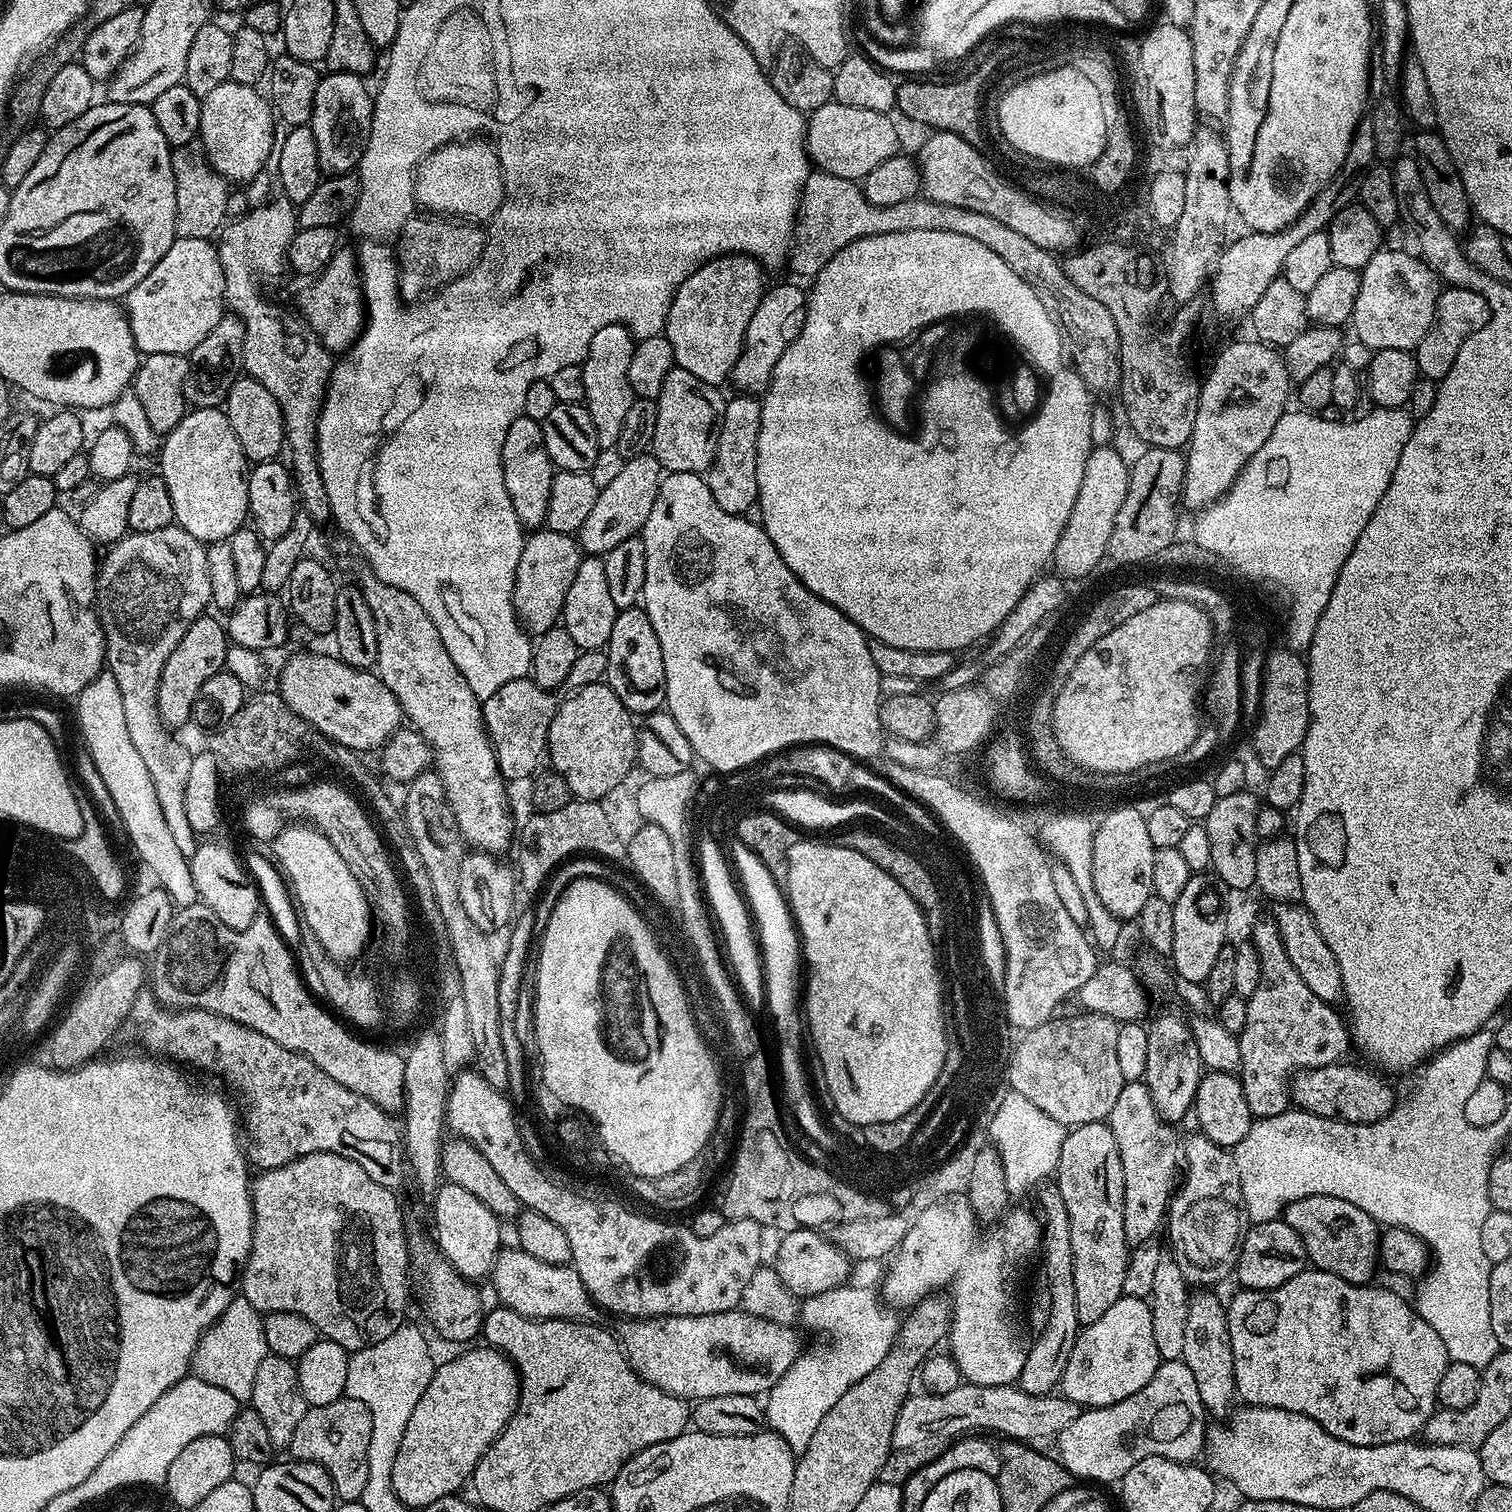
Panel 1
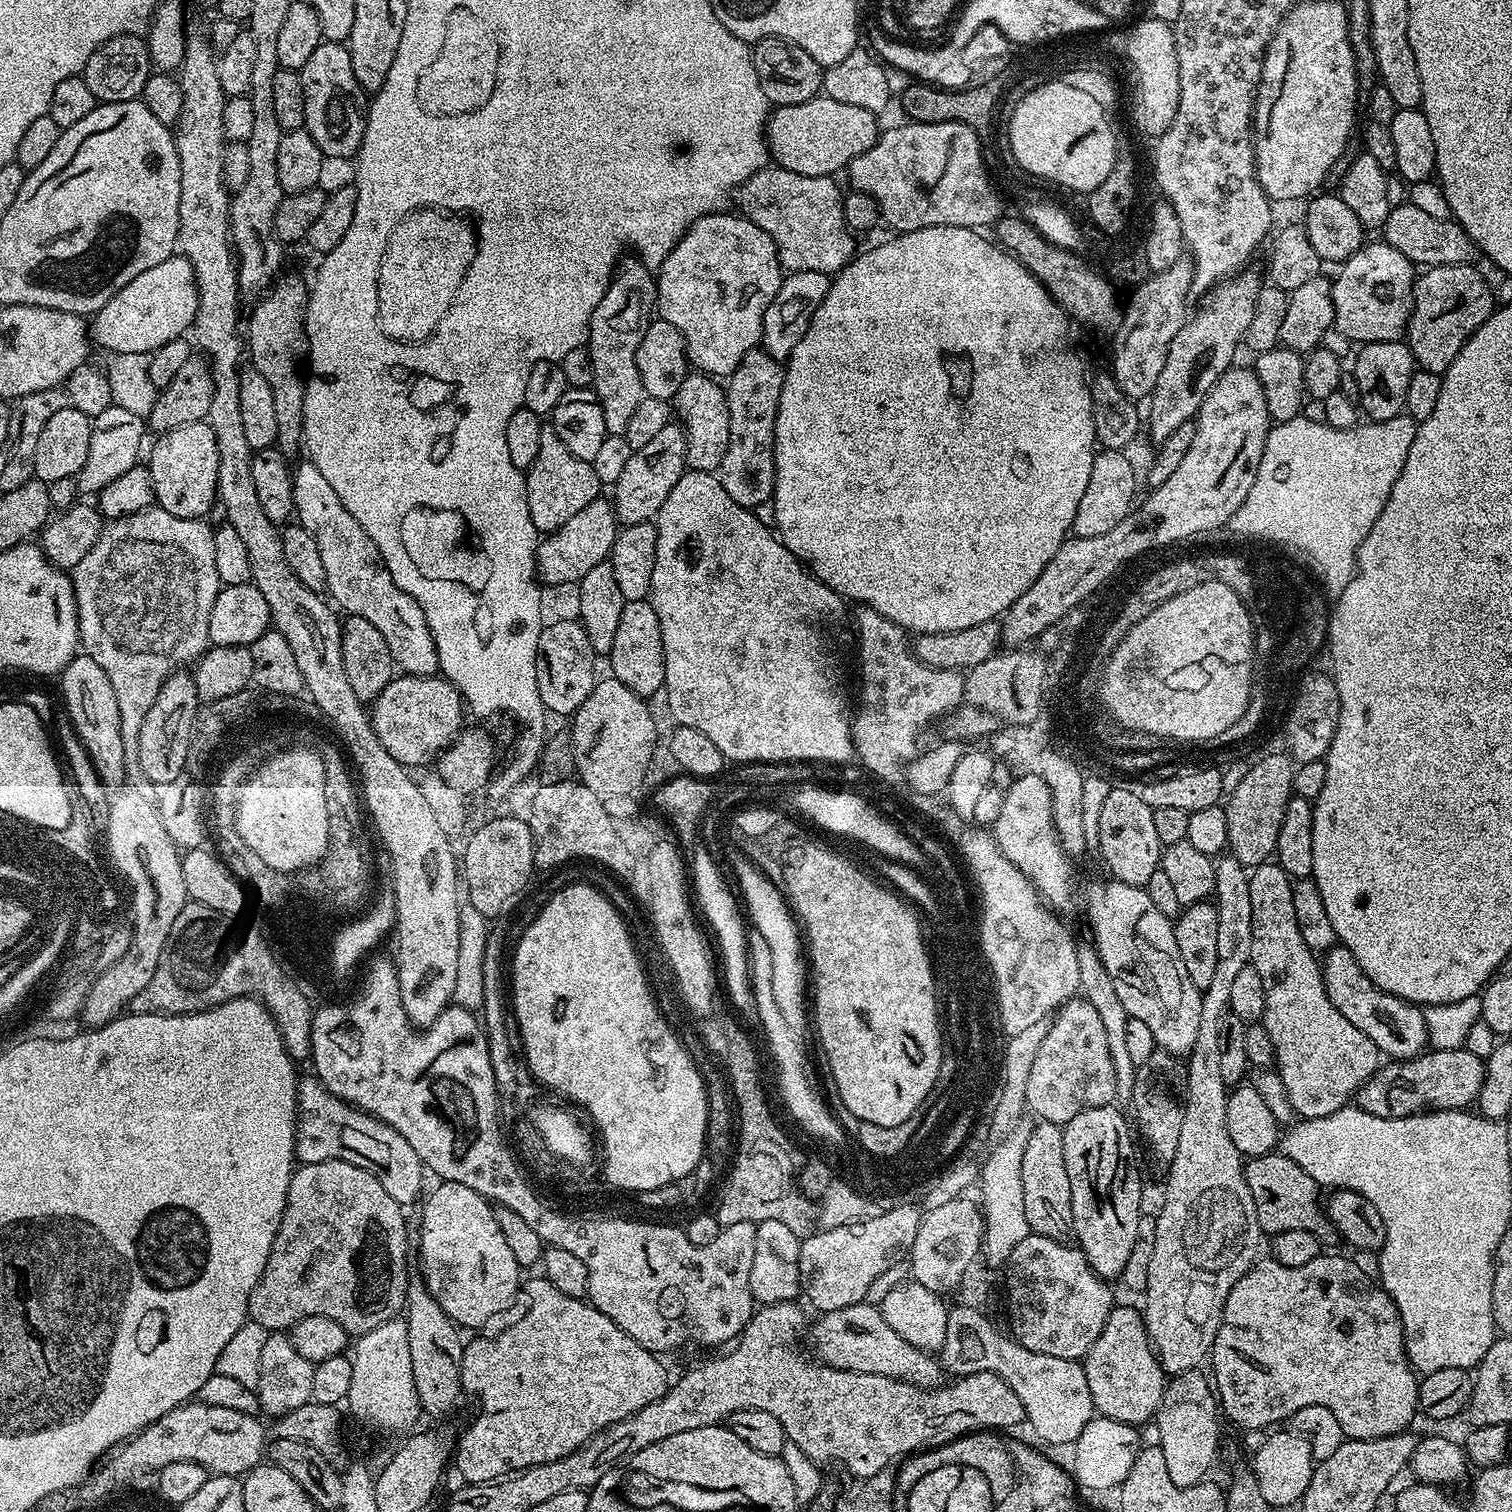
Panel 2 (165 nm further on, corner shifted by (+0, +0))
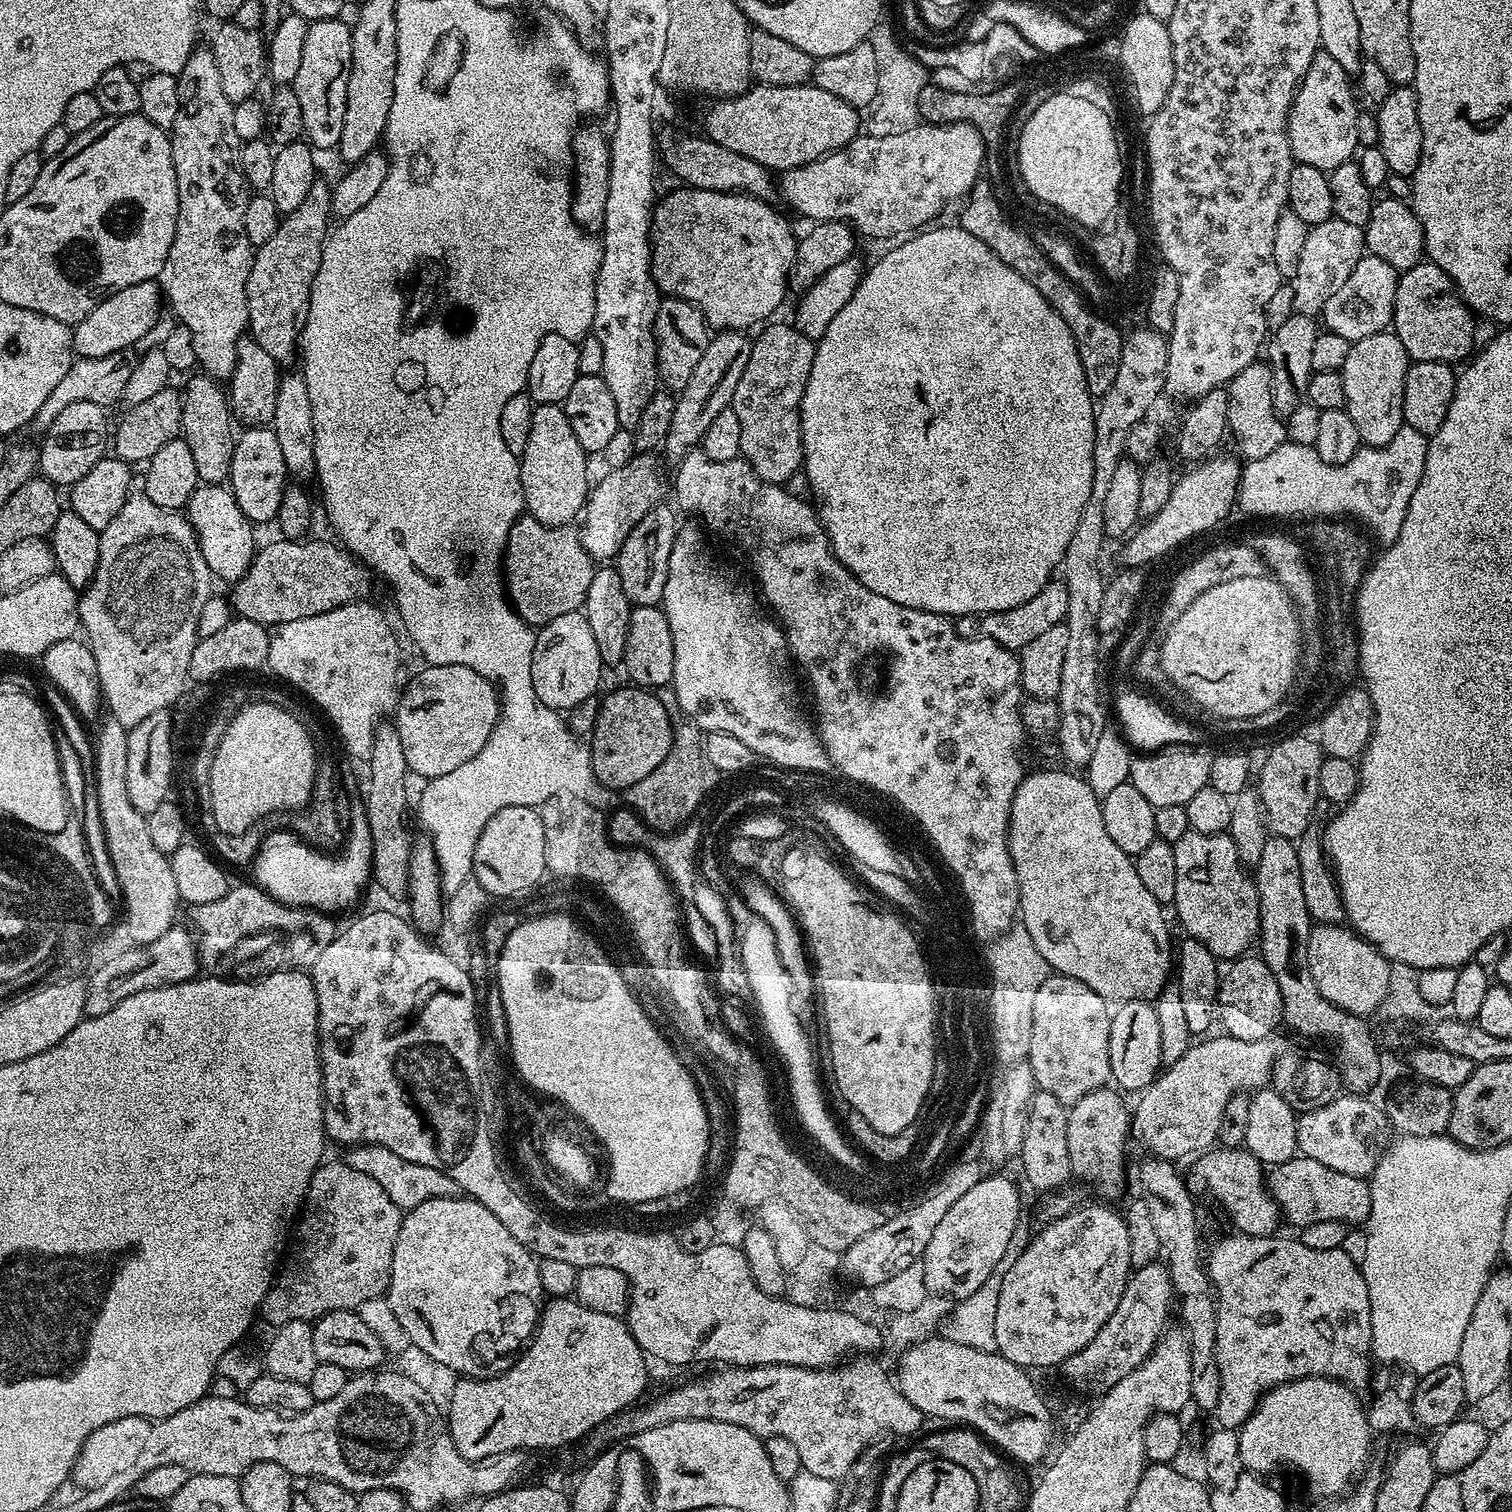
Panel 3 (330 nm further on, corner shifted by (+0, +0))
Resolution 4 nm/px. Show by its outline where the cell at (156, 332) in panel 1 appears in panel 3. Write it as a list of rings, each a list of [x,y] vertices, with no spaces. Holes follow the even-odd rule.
[[[147,280],[146,282],[138,282],[138,286],[126,286],[126,290],[118,290],[118,294],[110,294],[98,306],[94,306],[94,310],[90,310],[90,314],[86,314],[86,318],[82,318],[82,322],[78,322],[72,328],[72,351],[77,357],[85,356],[86,358],[102,358],[106,354],[114,354],[131,349],[138,342],[138,338],[142,338],[142,334],[146,334],[162,315],[162,288],[156,280]]]

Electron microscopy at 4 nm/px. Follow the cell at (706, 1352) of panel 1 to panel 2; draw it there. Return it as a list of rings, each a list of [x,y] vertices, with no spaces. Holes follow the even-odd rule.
[[[867,1302],[846,1306],[842,1310],[825,1312],[819,1317],[812,1336],[816,1339],[815,1359],[831,1368],[862,1374],[889,1376],[892,1380],[904,1380],[917,1388],[931,1389],[941,1383],[942,1369],[939,1359],[922,1348],[910,1346],[900,1334],[890,1330],[890,1322],[879,1307]]]

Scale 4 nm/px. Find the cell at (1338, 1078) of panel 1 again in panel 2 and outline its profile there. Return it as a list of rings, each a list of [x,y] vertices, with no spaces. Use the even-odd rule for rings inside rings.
[[[1432,1048],[1412,1060],[1385,1063],[1356,1091],[1355,1107],[1378,1118],[1414,1116],[1425,1110],[1464,1110],[1484,1081],[1484,1060],[1465,1048]]]

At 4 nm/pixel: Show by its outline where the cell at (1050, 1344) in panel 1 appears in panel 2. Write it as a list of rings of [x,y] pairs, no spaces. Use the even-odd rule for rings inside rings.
[[[1040,1122],[1036,1125],[1038,1125],[1036,1129],[1028,1132],[1026,1150],[1022,1150],[1022,1199],[1026,1206],[1028,1231],[1051,1240],[1067,1241],[1073,1235],[1073,1230],[1070,1174],[1066,1174],[1066,1154],[1064,1153],[1064,1129],[1059,1124]]]

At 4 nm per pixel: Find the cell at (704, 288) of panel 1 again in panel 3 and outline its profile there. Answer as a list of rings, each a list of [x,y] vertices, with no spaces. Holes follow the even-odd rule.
[[[676,186],[669,196],[661,195],[652,213],[652,277],[657,288],[668,298],[688,300],[698,310],[702,310],[704,319],[707,320],[709,329],[712,330],[749,330],[763,325],[780,308],[784,300],[784,291],[790,288],[792,263],[796,257],[797,237],[792,236],[792,228],[788,220],[780,212],[775,212],[767,200],[760,200],[757,196],[745,196],[735,192],[715,192],[687,186]]]

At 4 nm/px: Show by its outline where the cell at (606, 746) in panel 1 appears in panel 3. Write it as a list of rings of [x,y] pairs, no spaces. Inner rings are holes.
[[[639,686],[616,688],[600,701],[597,722],[590,735],[592,775],[605,789],[627,790],[657,770],[670,752],[672,720],[657,693]]]

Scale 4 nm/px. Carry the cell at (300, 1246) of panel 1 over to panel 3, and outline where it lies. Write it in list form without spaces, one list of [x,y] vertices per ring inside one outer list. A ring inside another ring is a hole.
[[[347,1162],[328,1163],[321,1163],[310,1178],[308,1195],[302,1201],[302,1215],[294,1228],[292,1253],[285,1264],[283,1261],[272,1281],[272,1289],[264,1293],[260,1304],[262,1317],[271,1326],[295,1320],[315,1322],[331,1312],[357,1310],[364,1302],[383,1297],[388,1291],[390,1266],[394,1262],[394,1242],[398,1242],[402,1210],[394,1206],[394,1202],[390,1202],[390,1194],[386,1194],[386,1190],[374,1182],[374,1178],[362,1174],[362,1170],[354,1170]]]

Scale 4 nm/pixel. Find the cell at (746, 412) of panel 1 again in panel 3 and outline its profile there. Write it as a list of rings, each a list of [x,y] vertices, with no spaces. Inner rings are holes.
[[[791,323],[771,324],[755,333],[749,361],[734,389],[730,406],[734,414],[738,414],[738,427],[742,430],[742,459],[751,466],[759,480],[784,486],[795,472],[797,475],[801,471],[804,462],[800,403],[810,366],[814,366],[816,346]]]

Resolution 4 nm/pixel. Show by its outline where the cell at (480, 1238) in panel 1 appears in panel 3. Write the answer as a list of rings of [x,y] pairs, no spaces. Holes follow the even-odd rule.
[[[463,1195],[443,1196],[403,1213],[386,1299],[398,1317],[408,1343],[448,1366],[460,1378],[498,1376],[517,1358],[540,1323],[545,1299],[537,1257],[518,1242],[486,1206]]]

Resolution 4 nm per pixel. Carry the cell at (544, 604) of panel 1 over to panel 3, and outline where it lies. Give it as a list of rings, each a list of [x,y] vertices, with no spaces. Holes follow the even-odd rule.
[[[638,454],[630,458],[626,466],[608,468],[605,476],[591,485],[578,531],[582,546],[592,555],[593,561],[608,562],[615,558],[626,538],[630,538],[630,530],[634,530],[649,510],[665,499],[660,464],[654,457],[652,454]]]

